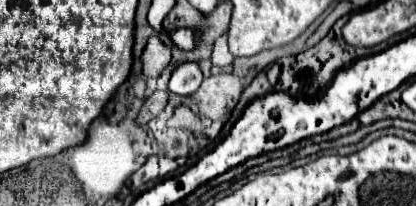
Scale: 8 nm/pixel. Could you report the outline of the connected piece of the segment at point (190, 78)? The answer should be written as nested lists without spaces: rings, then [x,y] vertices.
[[[184,62],[180,64],[170,78],[168,90],[180,96],[188,96],[194,94],[202,84],[202,70],[198,68],[196,62]]]

